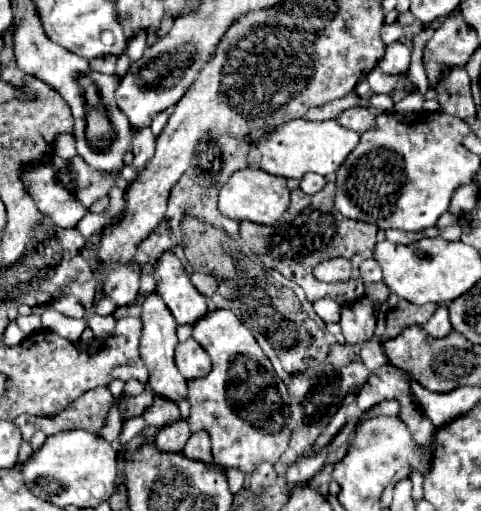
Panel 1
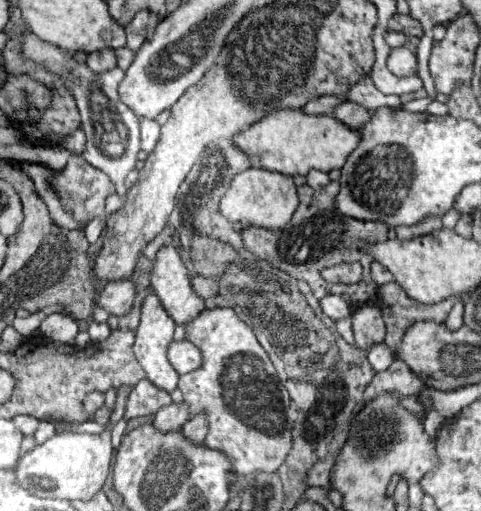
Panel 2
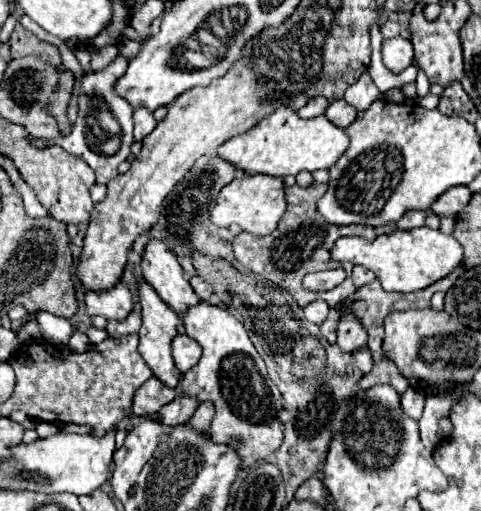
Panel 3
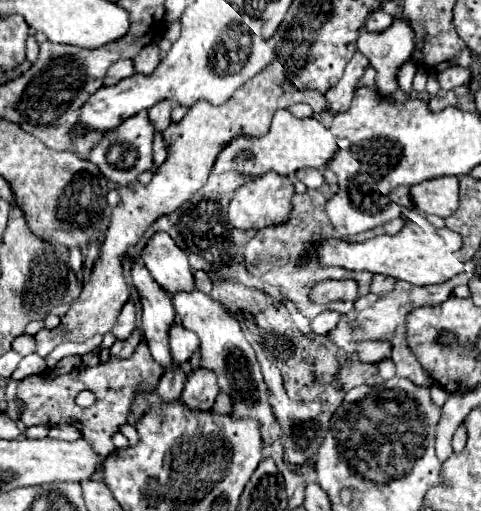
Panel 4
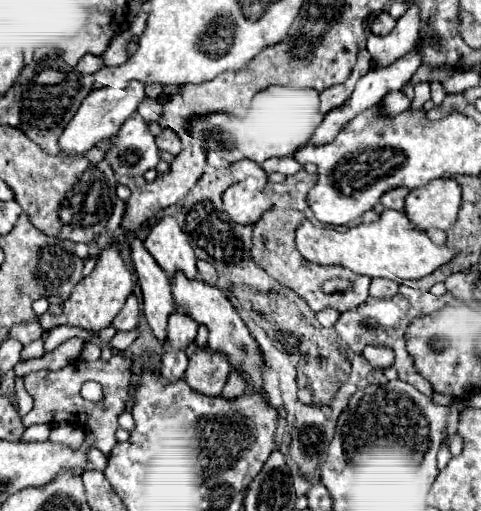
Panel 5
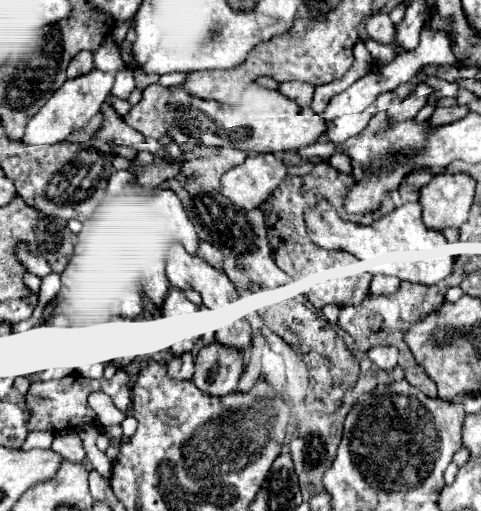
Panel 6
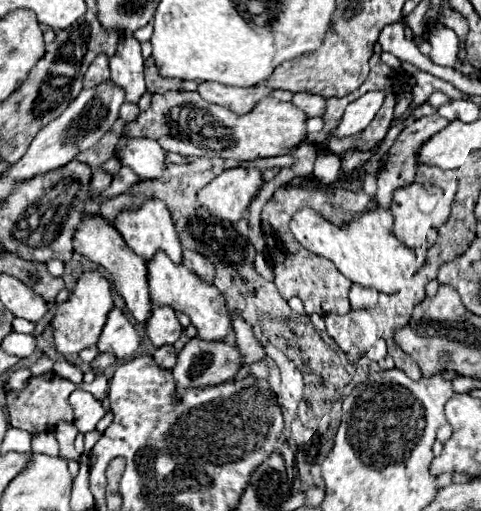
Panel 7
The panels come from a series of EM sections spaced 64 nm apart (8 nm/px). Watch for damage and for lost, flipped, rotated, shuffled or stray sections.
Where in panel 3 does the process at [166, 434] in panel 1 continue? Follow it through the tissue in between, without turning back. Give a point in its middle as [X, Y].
[181, 410]

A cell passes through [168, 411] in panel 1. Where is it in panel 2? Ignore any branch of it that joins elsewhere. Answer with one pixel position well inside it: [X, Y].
[145, 400]

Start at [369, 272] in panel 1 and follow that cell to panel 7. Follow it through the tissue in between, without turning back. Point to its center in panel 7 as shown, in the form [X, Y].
[358, 298]

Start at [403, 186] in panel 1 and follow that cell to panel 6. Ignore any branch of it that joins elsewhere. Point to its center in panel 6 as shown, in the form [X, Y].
[384, 153]

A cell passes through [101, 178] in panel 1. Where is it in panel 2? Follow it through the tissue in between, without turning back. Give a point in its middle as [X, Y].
[84, 191]

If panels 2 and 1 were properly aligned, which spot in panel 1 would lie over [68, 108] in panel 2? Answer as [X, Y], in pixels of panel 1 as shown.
[62, 108]

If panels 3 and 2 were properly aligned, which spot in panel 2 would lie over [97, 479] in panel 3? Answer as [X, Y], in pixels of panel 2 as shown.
[94, 477]

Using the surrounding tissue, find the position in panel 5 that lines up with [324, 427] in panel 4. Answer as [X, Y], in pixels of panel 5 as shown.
[332, 428]

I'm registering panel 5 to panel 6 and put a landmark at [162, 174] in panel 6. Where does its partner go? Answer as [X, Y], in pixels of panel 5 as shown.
[164, 195]

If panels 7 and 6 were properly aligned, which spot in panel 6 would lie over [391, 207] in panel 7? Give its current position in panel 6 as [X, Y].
[414, 197]

